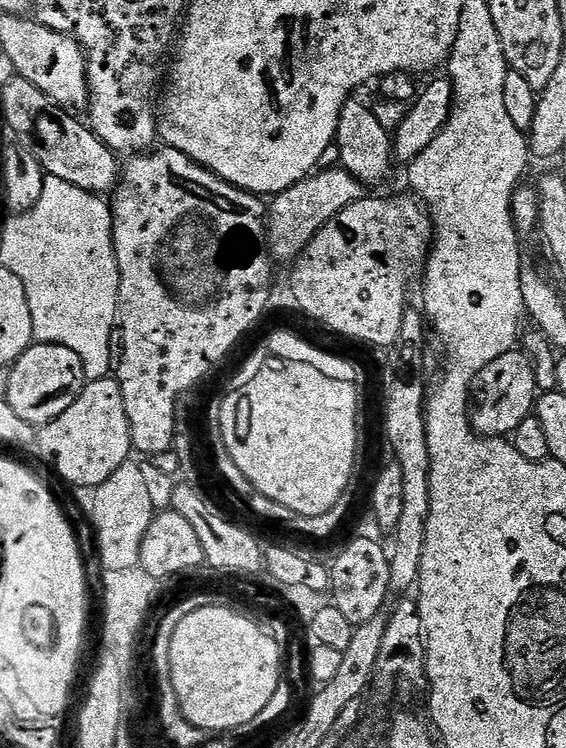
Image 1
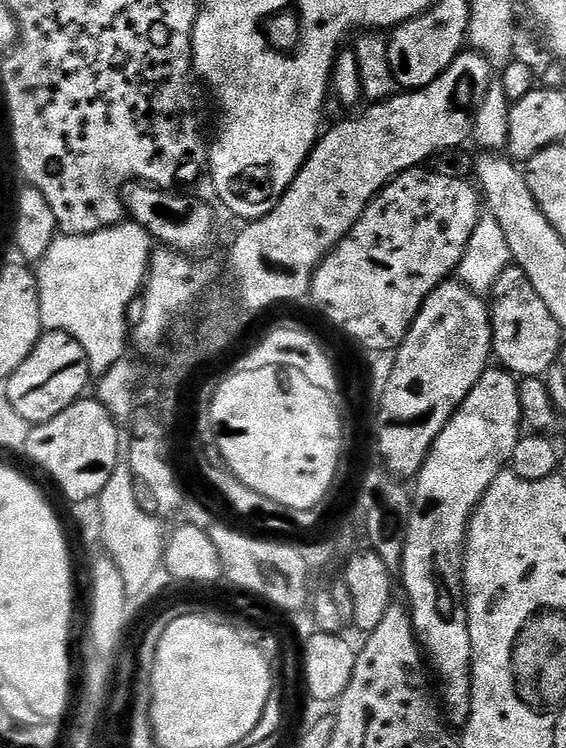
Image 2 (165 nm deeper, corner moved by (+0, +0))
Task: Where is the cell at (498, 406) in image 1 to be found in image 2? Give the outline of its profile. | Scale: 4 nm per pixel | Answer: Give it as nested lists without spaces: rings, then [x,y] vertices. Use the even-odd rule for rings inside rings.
[[[489,366],[459,410],[452,415],[442,434],[438,434],[422,470],[414,477],[414,487],[410,492],[412,512],[408,515],[402,565],[404,588],[408,591],[406,604],[412,613],[412,625],[416,627],[416,639],[421,649],[426,653],[434,672],[436,667],[437,674],[445,680],[442,704],[447,719],[453,725],[456,723],[456,726],[468,721],[472,701],[472,643],[464,594],[464,546],[468,542],[468,524],[494,478],[498,478],[498,474],[511,465],[514,446],[521,435],[520,386],[517,377],[499,366]]]

